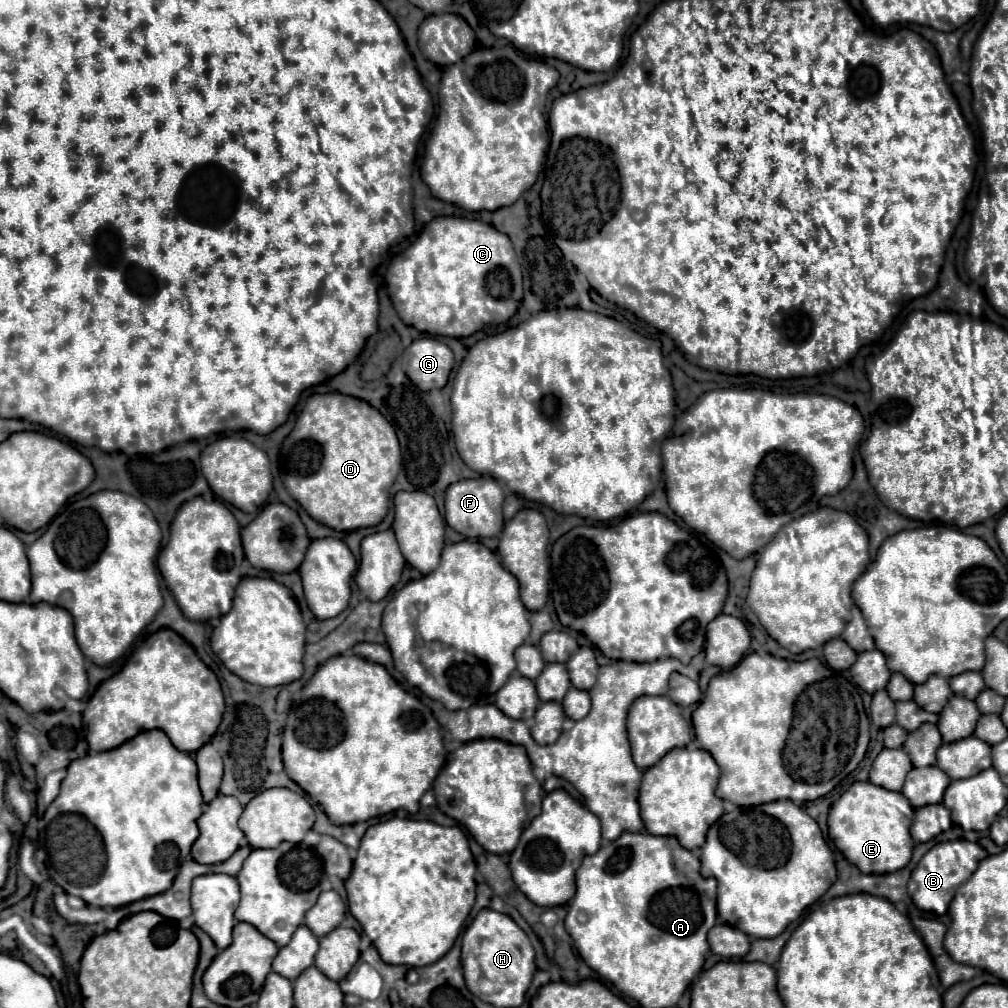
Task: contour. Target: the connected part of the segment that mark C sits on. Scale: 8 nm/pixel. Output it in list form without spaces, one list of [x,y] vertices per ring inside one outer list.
[[[439,216],[425,224],[419,238],[403,254],[392,257],[385,274],[385,284],[399,318],[431,336],[471,336],[487,324],[509,320],[523,300],[521,266],[517,264],[509,236],[487,222],[457,216]]]

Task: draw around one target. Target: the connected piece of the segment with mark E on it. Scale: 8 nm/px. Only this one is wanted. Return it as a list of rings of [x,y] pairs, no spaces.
[[[855,782],[831,806],[829,836],[845,854],[845,858],[853,862],[863,874],[897,872],[911,860],[913,838],[909,828],[913,824],[913,814],[913,806],[901,792],[891,792],[871,782]]]

